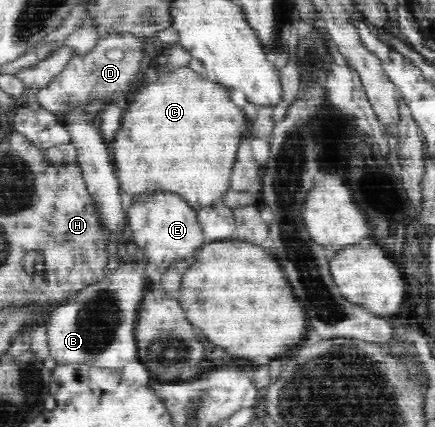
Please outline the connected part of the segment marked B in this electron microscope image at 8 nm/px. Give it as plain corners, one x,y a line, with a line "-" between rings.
138,255
135,259
122,260
120,266
115,270
115,273
109,275
95,283
89,285
89,289
79,290
72,295
73,299
60,303
54,306
50,311
51,315
46,315
49,319
45,319
47,323
47,338
49,341
49,353
55,359
57,366
66,365
87,365
89,368
103,369
109,372
121,372
126,363
137,357
137,347
135,347
135,321
138,320
138,311
141,305
143,296
145,295
147,285
147,273
145,273
143,259

